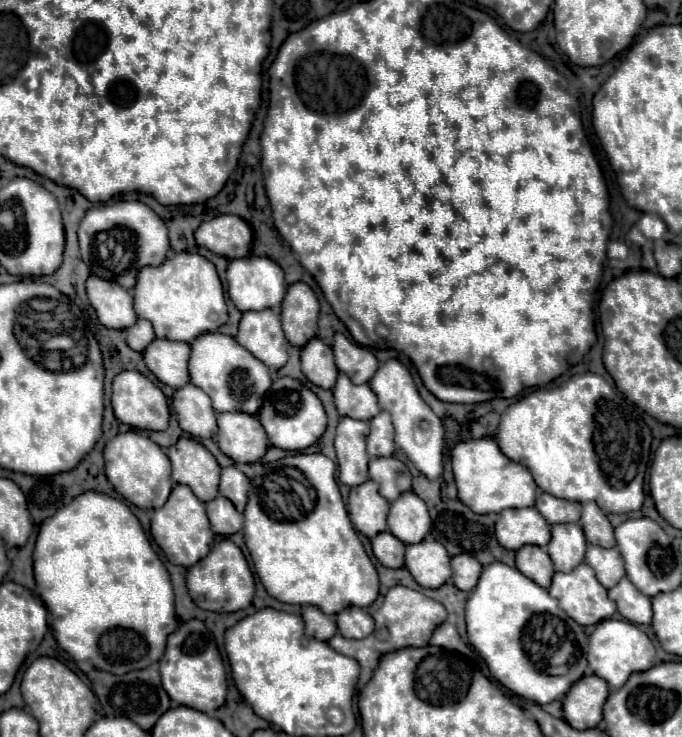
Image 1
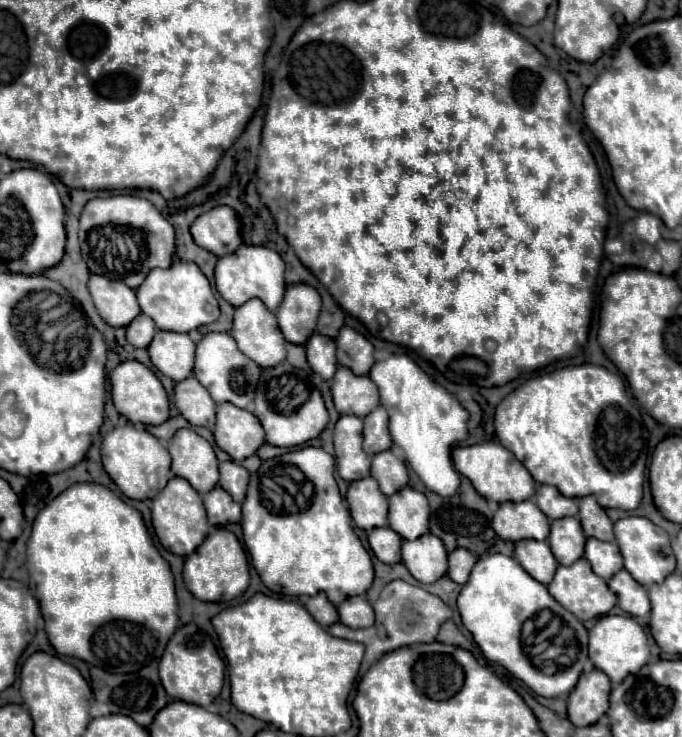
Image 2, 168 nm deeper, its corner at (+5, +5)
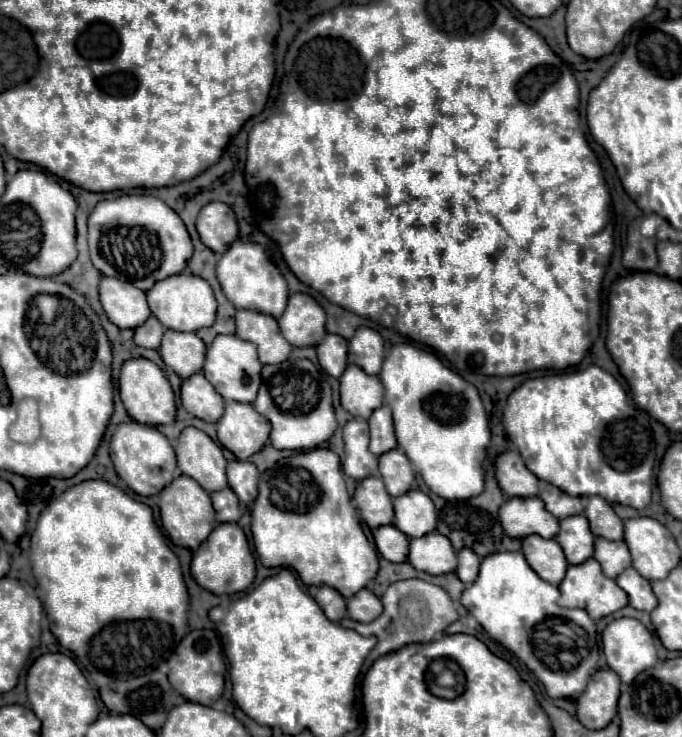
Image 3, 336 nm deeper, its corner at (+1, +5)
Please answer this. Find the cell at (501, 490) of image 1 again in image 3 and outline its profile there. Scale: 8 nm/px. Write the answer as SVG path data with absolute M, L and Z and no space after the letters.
M505 451L497 457L497 481L503 493L511 497L535 497L539 479L525 467L517 451Z

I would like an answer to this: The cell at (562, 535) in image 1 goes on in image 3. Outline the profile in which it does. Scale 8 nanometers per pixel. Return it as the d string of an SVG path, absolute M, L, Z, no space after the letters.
M573 515L571 519L561 521L561 531L557 533L557 543L563 547L563 553L571 565L579 565L593 557L593 533L585 515Z

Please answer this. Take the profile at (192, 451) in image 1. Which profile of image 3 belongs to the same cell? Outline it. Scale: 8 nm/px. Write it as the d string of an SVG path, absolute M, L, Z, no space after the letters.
M185 427L179 435L175 453L181 473L193 477L205 491L213 493L227 487L227 461L221 447L207 433Z

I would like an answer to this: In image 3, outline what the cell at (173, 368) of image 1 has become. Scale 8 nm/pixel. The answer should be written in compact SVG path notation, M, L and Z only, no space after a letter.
M165 331L159 353L169 369L173 369L181 379L199 373L205 363L207 345L195 333Z

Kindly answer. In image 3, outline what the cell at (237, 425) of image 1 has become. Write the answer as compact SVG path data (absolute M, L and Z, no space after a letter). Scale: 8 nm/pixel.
M227 401L223 417L217 421L219 443L241 461L257 453L267 443L269 433L271 423L249 403Z

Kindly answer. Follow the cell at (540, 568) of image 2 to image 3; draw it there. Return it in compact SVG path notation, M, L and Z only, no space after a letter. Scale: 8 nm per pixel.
M529 535L523 539L523 553L531 569L545 581L559 585L569 567L563 549L555 539L543 539L539 535Z

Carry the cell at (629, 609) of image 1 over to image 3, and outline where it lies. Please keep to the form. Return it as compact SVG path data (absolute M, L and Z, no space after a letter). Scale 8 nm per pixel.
M633 567L623 571L615 581L629 595L631 607L641 609L641 611L653 611L657 607L657 599L651 589L651 583L647 579L643 579Z

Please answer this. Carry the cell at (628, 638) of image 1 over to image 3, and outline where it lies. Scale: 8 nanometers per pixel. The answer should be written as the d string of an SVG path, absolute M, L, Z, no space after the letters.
M623 617L611 621L605 627L601 641L607 665L623 683L633 683L639 673L655 667L657 663L653 635L637 619Z

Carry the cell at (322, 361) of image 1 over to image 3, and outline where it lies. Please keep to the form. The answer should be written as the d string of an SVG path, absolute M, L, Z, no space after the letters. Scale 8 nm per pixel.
M327 335L317 347L319 365L333 377L341 377L347 367L347 341L341 335Z

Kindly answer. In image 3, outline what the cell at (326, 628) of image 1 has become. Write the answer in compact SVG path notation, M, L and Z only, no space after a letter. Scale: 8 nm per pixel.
M321 585L319 591L315 593L315 601L319 603L319 607L323 607L325 615L339 623L345 613L347 613L347 603L345 603L345 597L339 595L339 591L335 591L333 587L327 587L327 585Z

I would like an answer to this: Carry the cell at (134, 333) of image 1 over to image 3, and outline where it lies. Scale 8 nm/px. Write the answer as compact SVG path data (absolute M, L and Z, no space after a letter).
M153 315L147 319L147 323L135 329L135 343L145 349L159 349L161 337L163 337L163 325Z

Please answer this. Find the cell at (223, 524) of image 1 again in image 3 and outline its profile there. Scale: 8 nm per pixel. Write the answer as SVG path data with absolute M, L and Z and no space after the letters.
M229 487L211 493L211 499L213 499L213 507L217 511L219 523L237 521L245 513L245 505L237 499L237 495Z

